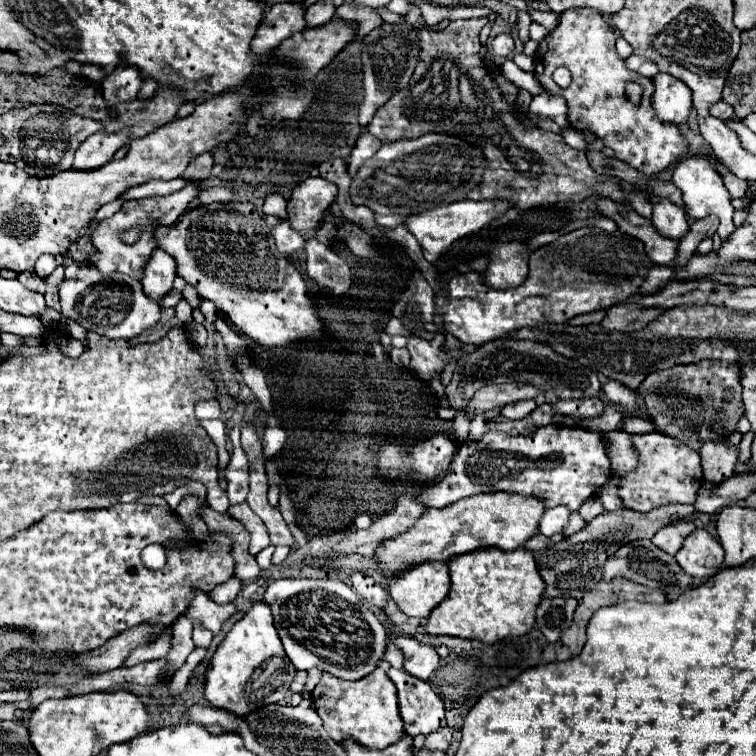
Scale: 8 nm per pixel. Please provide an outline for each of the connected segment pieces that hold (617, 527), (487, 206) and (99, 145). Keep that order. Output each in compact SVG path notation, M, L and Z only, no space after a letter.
M668 504L654 508L646 514L642 512L632 512L632 510L618 510L618 512L602 512L596 516L592 522L588 522L580 532L560 540L558 544L552 544L540 552L534 552L536 566L540 576L546 582L546 598L556 598L556 596L570 596L580 600L584 592L592 590L600 580L602 580L602 570L604 562L608 556L612 556L624 542L640 540L640 538L652 538L654 532L658 532L662 526L672 524L674 520L686 518L694 512L694 506L684 506L684 504Z
M462 200L462 202L454 202L452 206L438 206L438 208L414 214L408 220L404 220L404 226L416 236L416 240L420 242L426 258L430 262L436 262L440 258L440 254L446 252L446 248L452 242L456 242L458 238L464 238L466 234L472 234L472 232L478 232L478 230L490 226L492 220L500 218L508 210L512 210L512 204L504 202L504 200L494 200L494 202L492 200L484 200L484 202Z
M122 130L116 134L96 132L96 134L88 136L76 150L72 170L80 170L80 172L96 170L96 168L108 164L112 160L114 152L128 142L130 142L130 130Z

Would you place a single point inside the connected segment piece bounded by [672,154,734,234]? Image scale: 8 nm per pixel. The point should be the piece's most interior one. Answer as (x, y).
(703, 192)

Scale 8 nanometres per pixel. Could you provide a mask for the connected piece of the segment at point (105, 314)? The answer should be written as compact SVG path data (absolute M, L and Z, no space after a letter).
M64 280L60 284L60 306L62 316L76 320L80 326L84 326L88 332L96 332L106 338L122 338L130 340L144 330L156 326L160 320L160 306L150 300L142 290L132 292L128 288L118 286L82 286L78 280Z

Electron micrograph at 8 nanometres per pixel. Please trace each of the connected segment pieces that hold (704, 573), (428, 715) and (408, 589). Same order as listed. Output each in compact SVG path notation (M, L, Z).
M694 530L676 552L676 562L692 578L710 578L718 572L724 560L724 548L706 530Z
M390 668L390 680L398 690L398 708L408 736L430 734L446 726L444 702L424 680L412 678L404 670Z
M424 562L390 580L388 592L404 614L428 618L450 592L448 564Z

